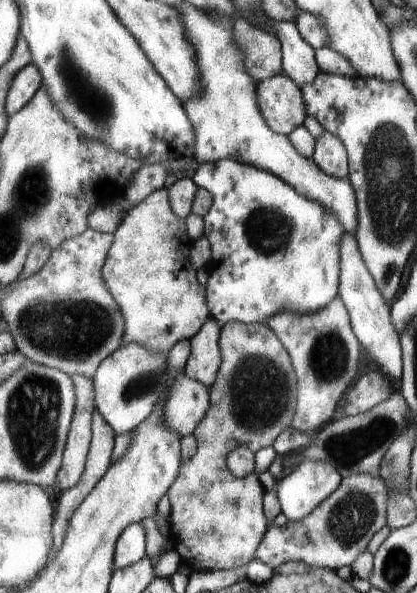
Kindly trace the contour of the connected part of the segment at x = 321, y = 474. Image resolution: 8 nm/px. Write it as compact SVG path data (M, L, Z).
M303 460L289 476L279 481L271 476L269 470L258 476L262 478L263 485L266 485L268 490L276 491L282 512L289 521L301 521L309 516L337 489L343 479L331 464L317 460Z

